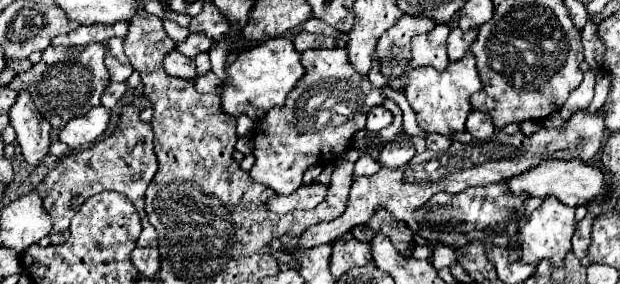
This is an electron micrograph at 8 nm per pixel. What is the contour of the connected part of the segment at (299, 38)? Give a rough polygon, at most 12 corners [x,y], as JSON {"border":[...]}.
{"border":[[304,30],[293,42],[299,52],[313,48],[332,49],[332,36],[310,34]]}

